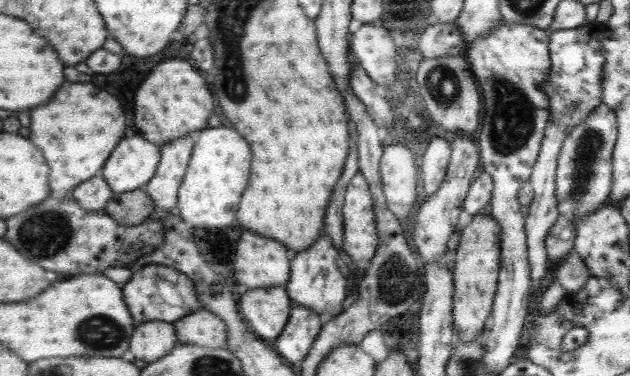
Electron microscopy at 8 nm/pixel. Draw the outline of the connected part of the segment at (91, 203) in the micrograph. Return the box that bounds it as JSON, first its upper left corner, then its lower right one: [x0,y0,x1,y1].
[71,172,113,213]

